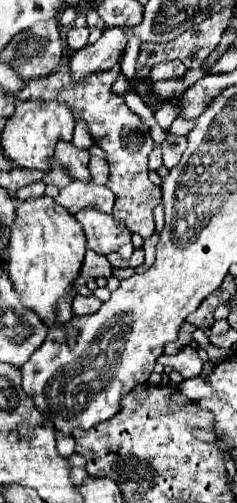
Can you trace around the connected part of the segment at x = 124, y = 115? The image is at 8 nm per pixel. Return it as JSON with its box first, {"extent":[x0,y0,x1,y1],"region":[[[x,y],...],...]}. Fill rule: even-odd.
{"extent":[16,57,162,239],"region":[[[122,57],[110,71],[102,71],[98,75],[90,75],[86,83],[70,83],[70,71],[66,65],[58,67],[54,75],[46,79],[32,79],[26,87],[16,95],[18,99],[44,99],[44,101],[58,101],[64,103],[72,113],[76,111],[88,125],[92,139],[106,151],[106,159],[110,163],[110,181],[108,189],[116,195],[116,205],[112,217],[118,223],[124,223],[130,233],[138,233],[144,239],[154,233],[153,209],[162,201],[162,191],[148,179],[148,153],[154,149],[154,139],[150,137],[148,125],[132,113],[124,99],[112,91],[112,83],[120,77]]]}

